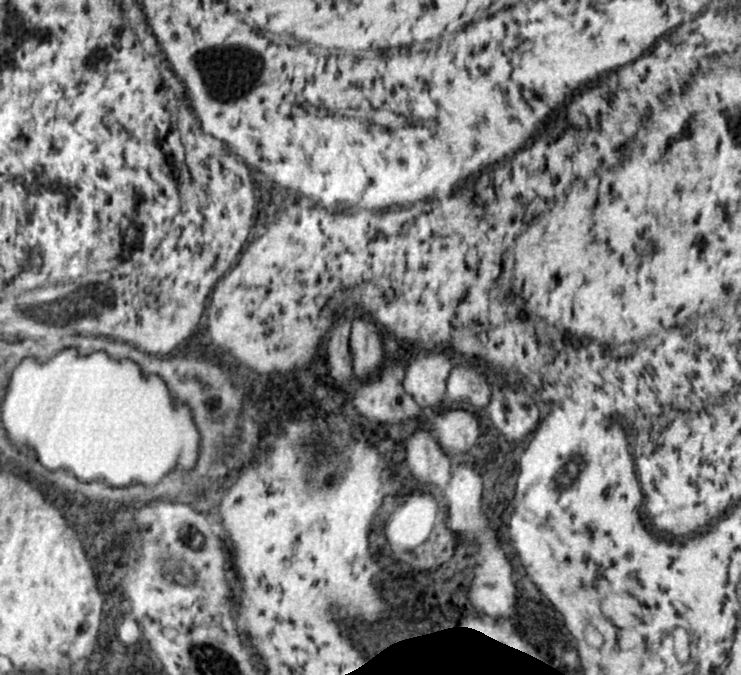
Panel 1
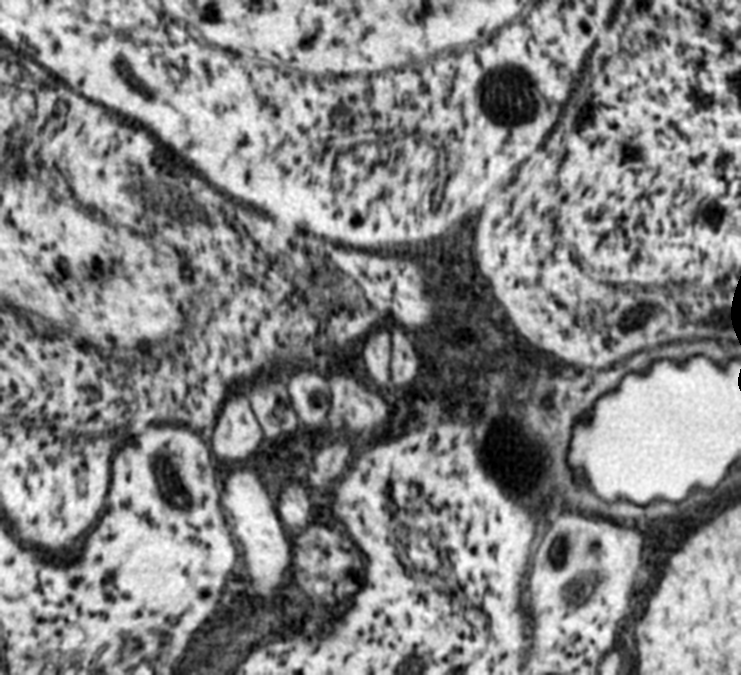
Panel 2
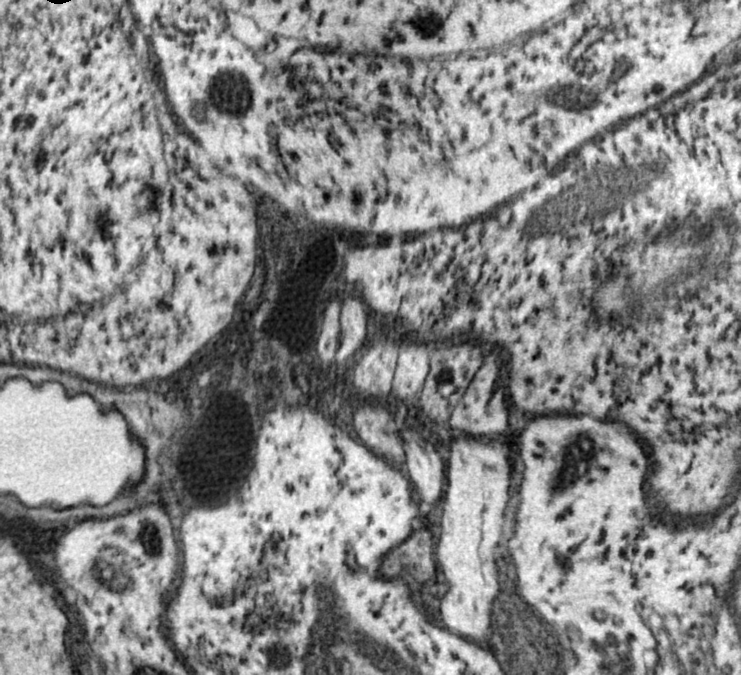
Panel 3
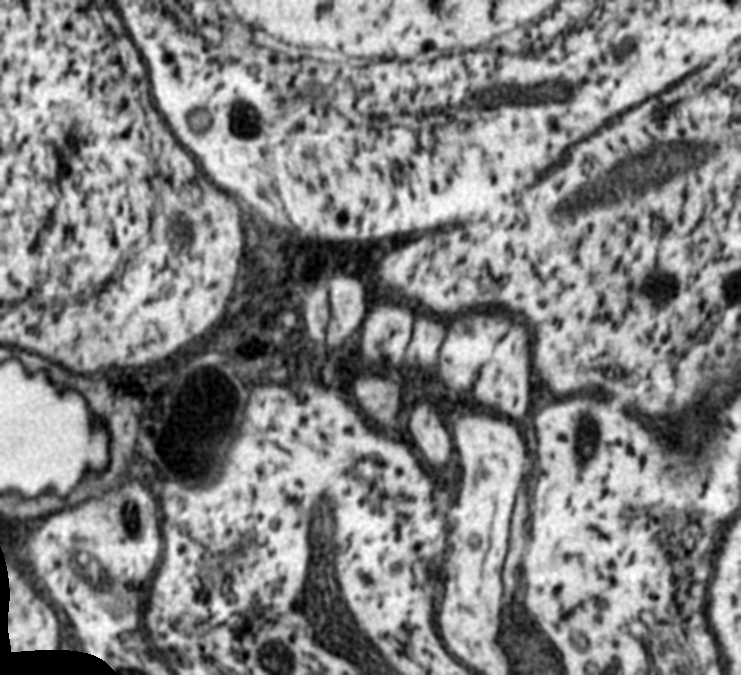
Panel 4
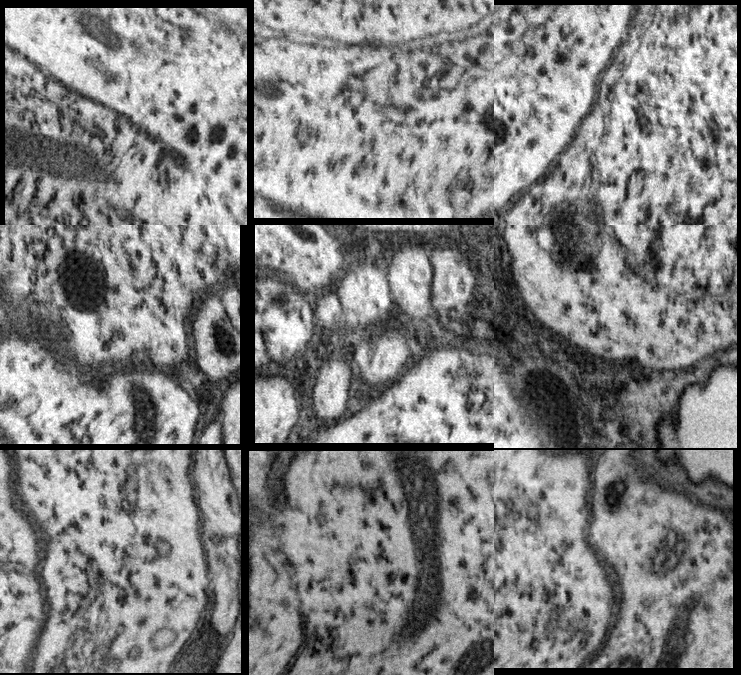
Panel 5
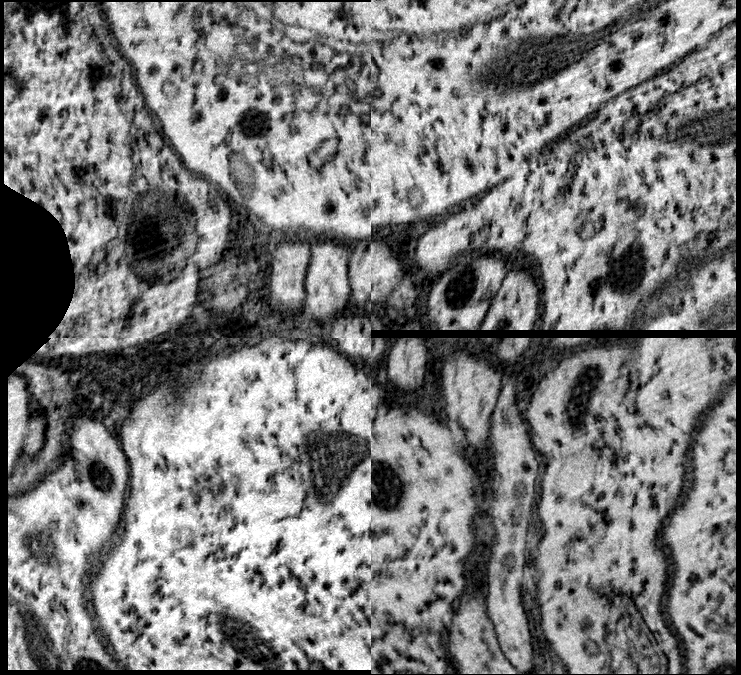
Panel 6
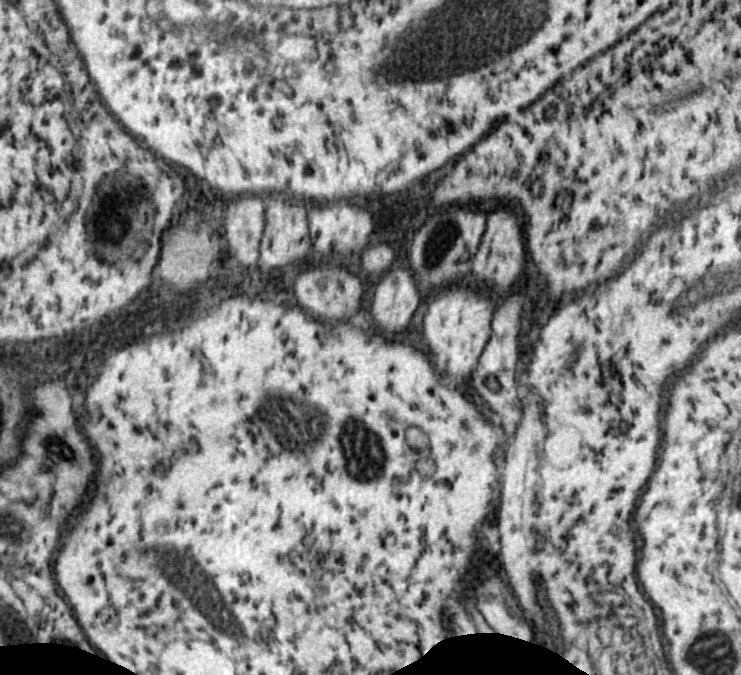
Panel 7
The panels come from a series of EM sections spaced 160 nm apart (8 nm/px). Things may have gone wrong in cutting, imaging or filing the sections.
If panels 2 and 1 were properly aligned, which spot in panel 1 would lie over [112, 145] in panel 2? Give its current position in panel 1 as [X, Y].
[610, 106]

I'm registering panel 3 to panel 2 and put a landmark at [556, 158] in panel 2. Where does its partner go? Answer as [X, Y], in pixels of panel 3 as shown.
[181, 146]

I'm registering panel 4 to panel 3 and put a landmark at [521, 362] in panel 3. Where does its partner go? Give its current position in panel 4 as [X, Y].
[536, 357]

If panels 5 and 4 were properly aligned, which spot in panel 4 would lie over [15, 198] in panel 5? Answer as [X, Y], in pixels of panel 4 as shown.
[730, 190]

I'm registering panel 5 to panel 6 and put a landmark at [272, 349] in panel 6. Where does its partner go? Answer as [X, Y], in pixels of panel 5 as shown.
[486, 344]

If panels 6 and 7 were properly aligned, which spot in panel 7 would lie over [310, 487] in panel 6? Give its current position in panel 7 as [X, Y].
[287, 466]

